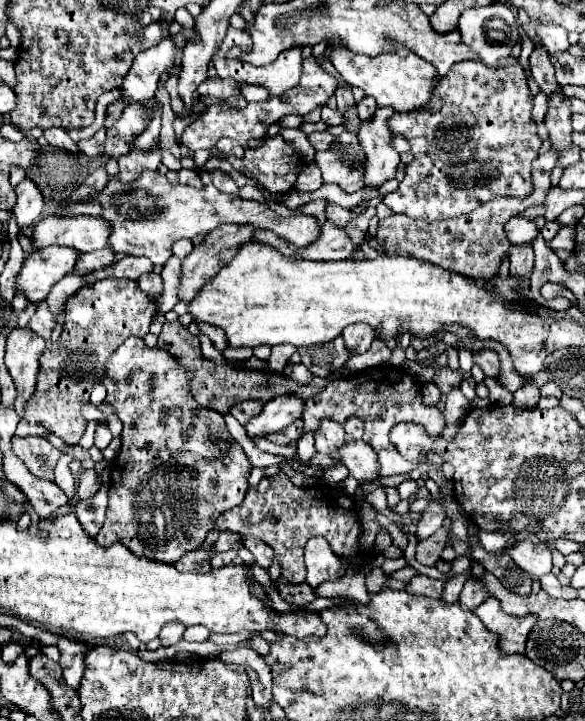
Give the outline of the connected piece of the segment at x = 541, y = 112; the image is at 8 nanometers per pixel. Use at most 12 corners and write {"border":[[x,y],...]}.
{"border":[[542,91],[534,97],[532,117],[536,123],[544,121],[546,97]]}

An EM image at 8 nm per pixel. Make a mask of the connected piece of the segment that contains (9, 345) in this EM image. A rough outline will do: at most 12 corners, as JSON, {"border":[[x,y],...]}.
{"border":[[13,330],[4,363],[16,385],[16,415],[36,389],[46,341]]}

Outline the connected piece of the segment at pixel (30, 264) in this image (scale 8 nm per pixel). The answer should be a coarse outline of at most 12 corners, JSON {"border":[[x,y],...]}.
{"border":[[36,249],[22,263],[14,293],[44,301],[74,269],[76,249]]}

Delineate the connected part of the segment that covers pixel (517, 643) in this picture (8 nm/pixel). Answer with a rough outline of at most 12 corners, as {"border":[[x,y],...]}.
{"border":[[494,597],[474,613],[496,633],[500,651],[524,653],[536,617],[506,615]]}

